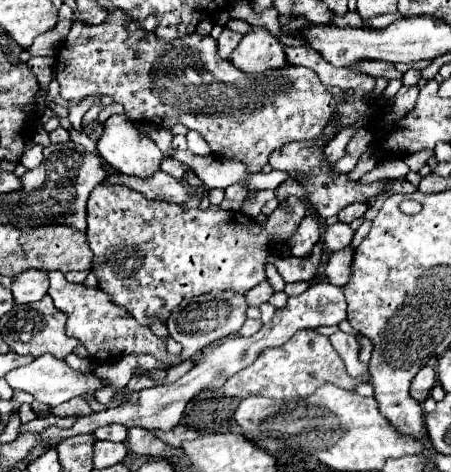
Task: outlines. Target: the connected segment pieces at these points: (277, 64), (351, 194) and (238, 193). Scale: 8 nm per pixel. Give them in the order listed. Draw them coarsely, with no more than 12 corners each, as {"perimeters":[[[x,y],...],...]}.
{"perimeters":[[[259,26],[229,60],[247,74],[287,64],[285,46]],[[331,136],[289,142],[269,164],[297,178],[321,218],[385,192],[323,156]],[[231,184],[225,198],[243,200],[247,196],[245,184]]]}

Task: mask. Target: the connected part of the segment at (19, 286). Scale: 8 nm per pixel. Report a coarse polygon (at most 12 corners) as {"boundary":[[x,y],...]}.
{"boundary":[[25,270],[13,278],[17,304],[31,304],[45,296],[47,274]]}

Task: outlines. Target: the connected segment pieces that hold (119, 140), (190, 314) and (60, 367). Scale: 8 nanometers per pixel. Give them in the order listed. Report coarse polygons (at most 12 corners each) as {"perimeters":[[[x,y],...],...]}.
{"perimeters":[[[125,114],[105,122],[97,150],[121,174],[149,178],[163,154]],[[245,294],[183,300],[167,320],[181,362],[247,320]],[[49,354],[5,380],[51,408],[105,384]]]}

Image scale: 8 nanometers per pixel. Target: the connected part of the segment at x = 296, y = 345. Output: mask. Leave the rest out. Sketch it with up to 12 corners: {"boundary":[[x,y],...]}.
{"boundary":[[301,330],[225,382],[231,398],[291,400],[351,378],[327,336]]}

